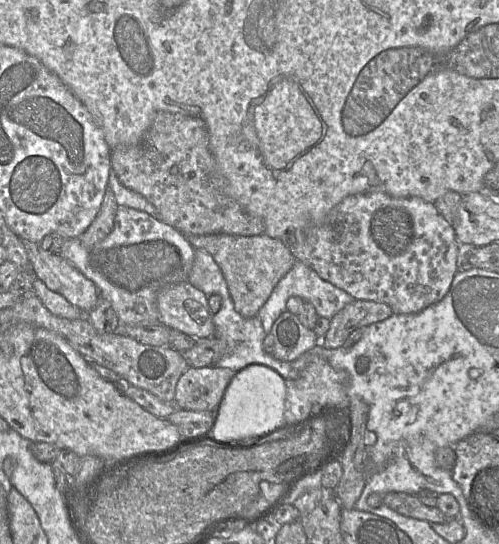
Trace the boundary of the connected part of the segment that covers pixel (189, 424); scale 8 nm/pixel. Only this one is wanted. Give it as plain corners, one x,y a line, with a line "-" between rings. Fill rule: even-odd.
179,409
166,419
175,425
181,435
187,439
209,432
214,426
217,411
187,411

